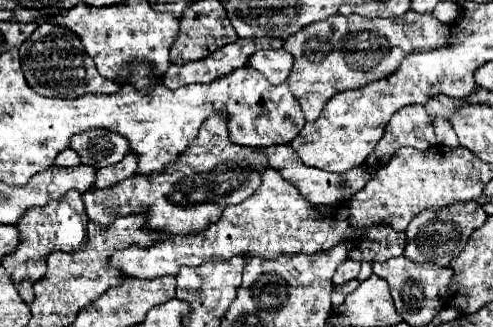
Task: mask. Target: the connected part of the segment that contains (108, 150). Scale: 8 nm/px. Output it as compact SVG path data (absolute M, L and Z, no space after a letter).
M106 129L74 135L70 147L80 155L84 165L94 165L98 169L122 161L130 151L130 143L122 135Z

